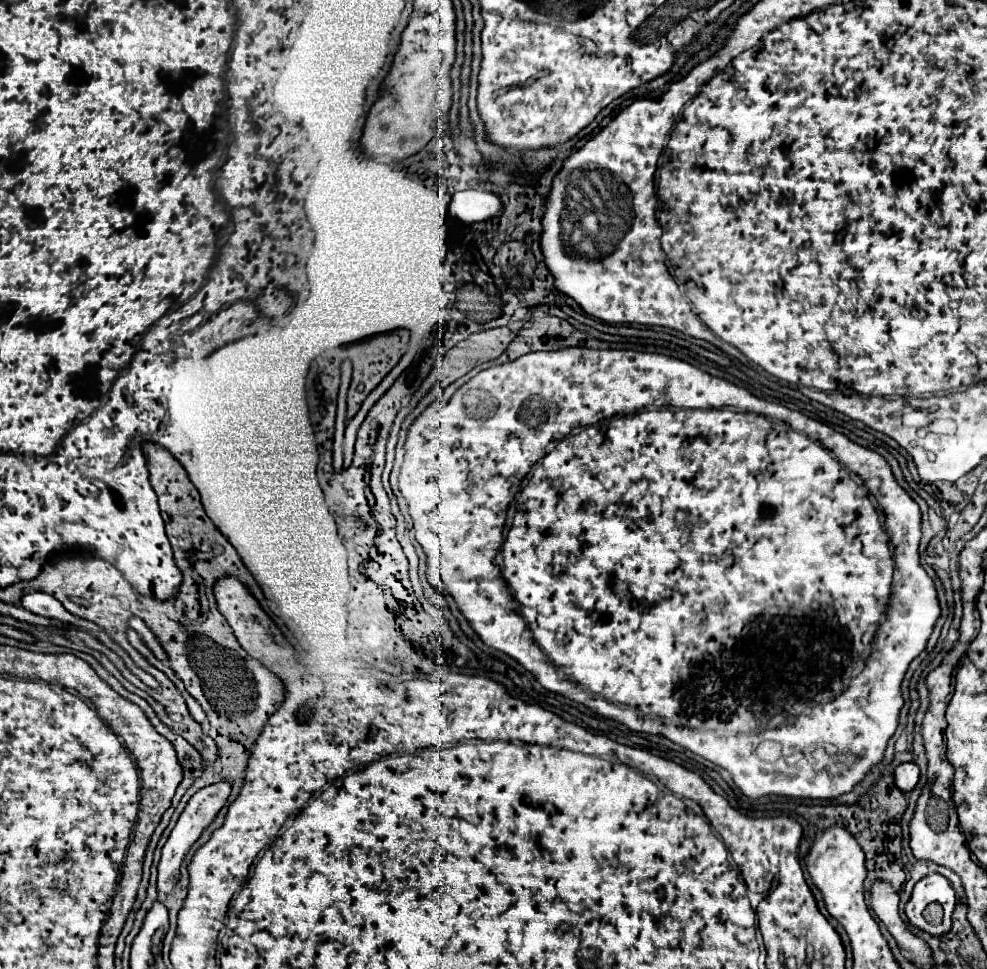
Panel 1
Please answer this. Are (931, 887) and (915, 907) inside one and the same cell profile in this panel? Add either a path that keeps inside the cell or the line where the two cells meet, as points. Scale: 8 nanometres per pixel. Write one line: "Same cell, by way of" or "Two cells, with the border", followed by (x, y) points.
Same cell, by way of (920, 895)

